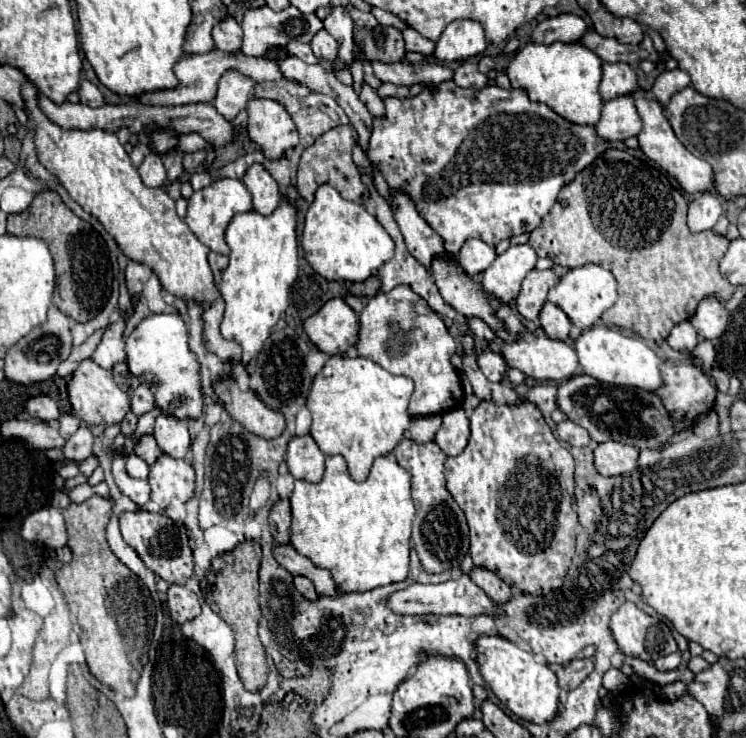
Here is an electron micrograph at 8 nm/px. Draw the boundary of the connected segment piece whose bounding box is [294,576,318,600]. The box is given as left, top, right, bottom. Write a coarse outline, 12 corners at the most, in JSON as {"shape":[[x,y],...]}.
{"shape":[[294,576],[294,586],[306,596],[316,598],[312,580]]}

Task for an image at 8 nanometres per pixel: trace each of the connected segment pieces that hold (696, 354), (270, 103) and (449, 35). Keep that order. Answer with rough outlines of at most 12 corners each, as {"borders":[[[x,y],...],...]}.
{"borders":[[[698,342],[692,350],[694,364],[704,372],[712,368],[714,344]],[[250,100],[246,130],[268,160],[298,144],[284,106]],[[454,20],[434,48],[442,62],[486,50],[480,22]]]}

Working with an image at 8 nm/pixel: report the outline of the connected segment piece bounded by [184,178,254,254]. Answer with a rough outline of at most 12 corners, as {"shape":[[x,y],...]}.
{"shape":[[214,180],[188,200],[184,222],[212,252],[230,254],[224,230],[252,196],[240,180]]}

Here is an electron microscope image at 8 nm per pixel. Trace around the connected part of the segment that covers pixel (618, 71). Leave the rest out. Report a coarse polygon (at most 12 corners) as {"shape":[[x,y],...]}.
{"shape":[[602,64],[602,100],[638,88],[628,64]]}

